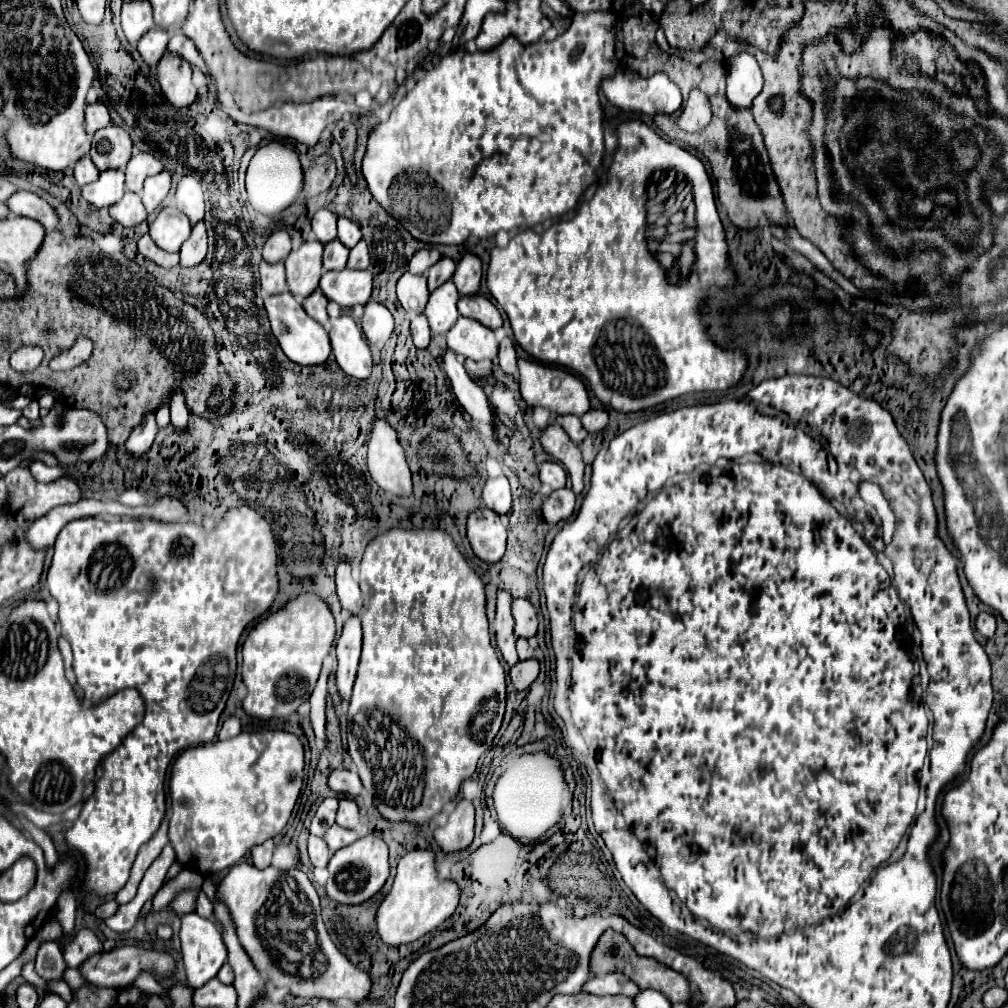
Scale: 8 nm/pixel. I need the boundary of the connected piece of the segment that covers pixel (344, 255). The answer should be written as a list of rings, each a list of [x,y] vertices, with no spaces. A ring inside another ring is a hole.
[[[334,239],[332,243],[324,245],[324,269],[344,269],[346,267],[346,259],[348,259],[348,247],[344,247],[338,239]]]

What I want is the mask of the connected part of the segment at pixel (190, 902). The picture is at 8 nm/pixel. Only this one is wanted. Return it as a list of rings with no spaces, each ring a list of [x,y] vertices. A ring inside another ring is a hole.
[[[182,891],[170,905],[176,913],[190,913],[196,907],[196,897],[198,897],[198,891]]]

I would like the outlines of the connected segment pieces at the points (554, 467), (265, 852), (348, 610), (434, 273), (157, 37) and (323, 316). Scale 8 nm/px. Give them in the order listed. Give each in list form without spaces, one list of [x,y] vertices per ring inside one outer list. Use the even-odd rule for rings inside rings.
[[[544,461],[540,465],[540,481],[550,485],[552,489],[560,489],[566,485],[566,471],[556,461]]]
[[[266,841],[258,847],[252,849],[252,859],[254,859],[254,865],[258,869],[266,869],[272,865],[272,853],[274,853],[274,843],[272,841]]]
[[[342,561],[336,569],[336,591],[346,615],[358,615],[362,609],[362,595],[358,589],[358,581],[354,577],[352,565]]]
[[[440,257],[440,263],[428,269],[428,289],[434,291],[438,285],[448,281],[456,269],[456,263],[450,257]]]
[[[152,27],[152,31],[148,31],[148,35],[140,37],[138,51],[150,67],[154,67],[160,61],[160,57],[164,55],[168,39],[170,39],[168,31],[160,31],[160,27]]]
[[[316,289],[312,295],[308,295],[306,299],[304,299],[304,311],[312,317],[312,319],[316,319],[318,323],[326,323],[326,319],[328,319],[328,313],[326,313],[326,305],[328,305],[328,299],[324,297],[324,293],[320,291],[320,289]]]

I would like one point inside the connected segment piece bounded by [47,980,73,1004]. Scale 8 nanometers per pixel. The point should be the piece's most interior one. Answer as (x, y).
(59, 987)

